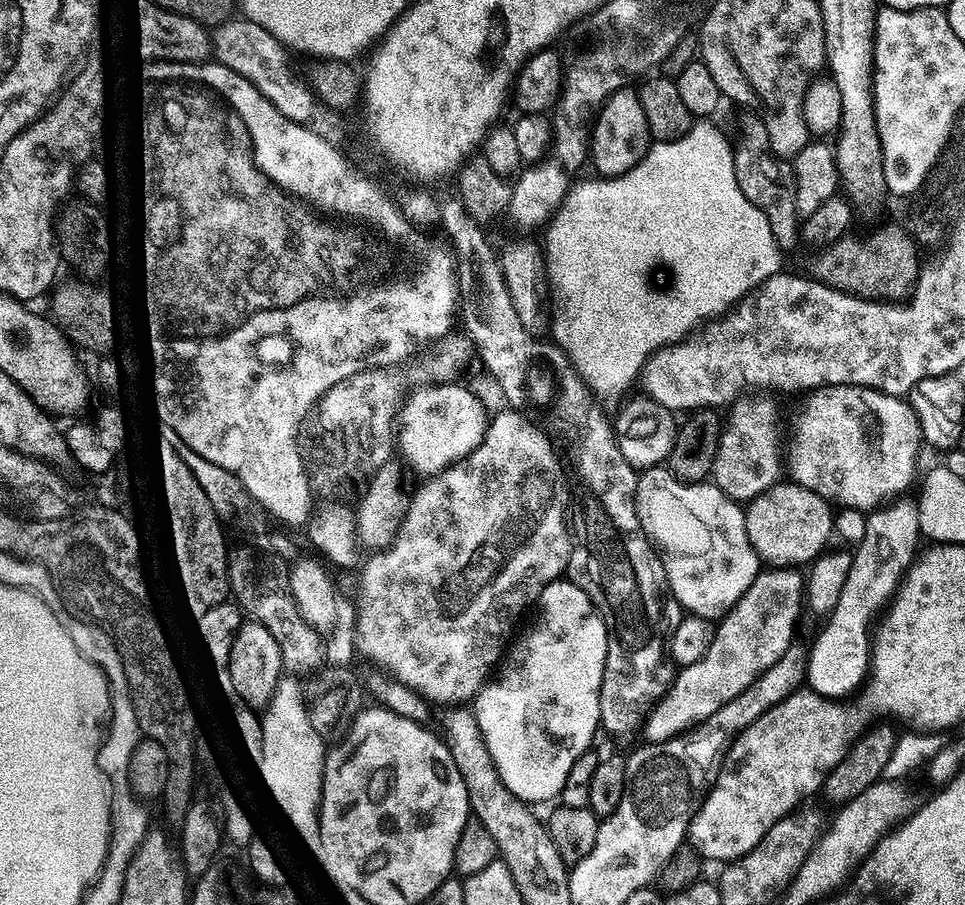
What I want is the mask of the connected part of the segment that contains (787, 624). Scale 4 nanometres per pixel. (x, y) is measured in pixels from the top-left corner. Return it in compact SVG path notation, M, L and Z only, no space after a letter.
M766 567L763 570L757 572L756 577L753 582L750 583L750 586L746 593L742 595L740 601L729 611L726 615L715 625L716 633L714 634L714 638L710 642L710 650L706 650L704 654L702 654L702 658L698 660L698 662L694 662L693 665L686 665L681 667L679 671L677 671L675 679L673 679L672 684L669 686L668 691L665 693L663 697L655 705L653 705L651 711L648 712L646 719L642 724L642 731L644 730L644 736L649 740L647 743L652 746L659 746L666 743L668 740L672 740L676 737L679 737L681 734L687 733L689 730L695 729L697 725L699 725L706 718L710 718L714 715L718 710L722 710L727 704L730 702L734 702L734 698L738 698L738 694L742 694L747 690L748 687L751 686L755 680L759 680L762 674L766 674L766 670L770 670L770 666L774 666L776 663L783 658L786 654L786 650L790 647L793 647L794 640L792 640L792 635L796 632L796 619L800 616L800 610L802 614L802 601L805 599L805 581L806 576L802 571L799 572L796 568L768 568Z

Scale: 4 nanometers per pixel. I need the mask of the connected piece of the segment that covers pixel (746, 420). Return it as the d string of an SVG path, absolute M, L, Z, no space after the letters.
M746 394L729 407L713 460L713 481L731 499L749 502L781 481L782 432L777 406L766 394Z

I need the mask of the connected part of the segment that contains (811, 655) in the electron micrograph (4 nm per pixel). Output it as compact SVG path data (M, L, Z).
M902 498L889 506L883 506L876 511L867 513L864 524L864 537L860 540L860 545L851 553L852 565L849 576L838 597L837 605L826 619L823 621L824 629L816 636L816 641L806 652L806 684L813 692L823 696L825 692L840 692L844 696L844 688L857 691L865 683L860 672L864 670L864 624L868 624L868 619L876 608L884 603L884 598L891 592L893 584L901 584L908 574L908 569L912 567L917 559L918 551L916 547L922 543L922 535L919 528L919 510L917 505Z

